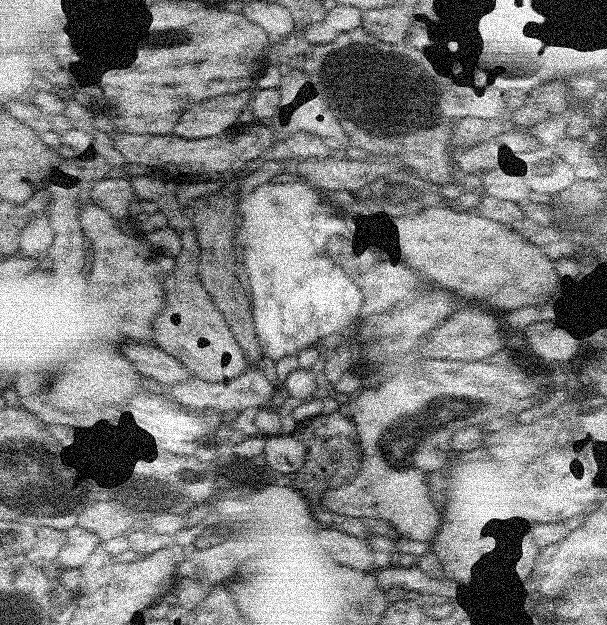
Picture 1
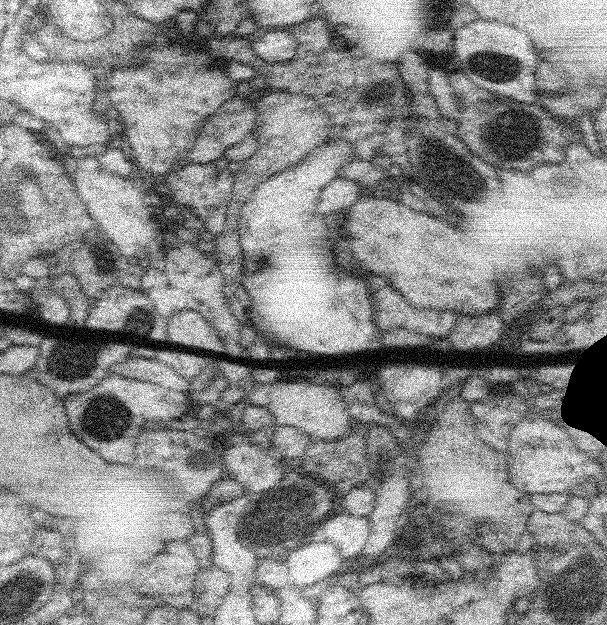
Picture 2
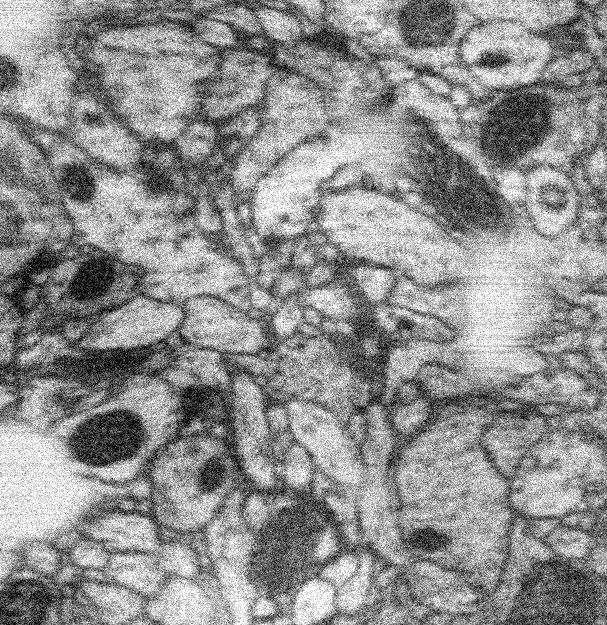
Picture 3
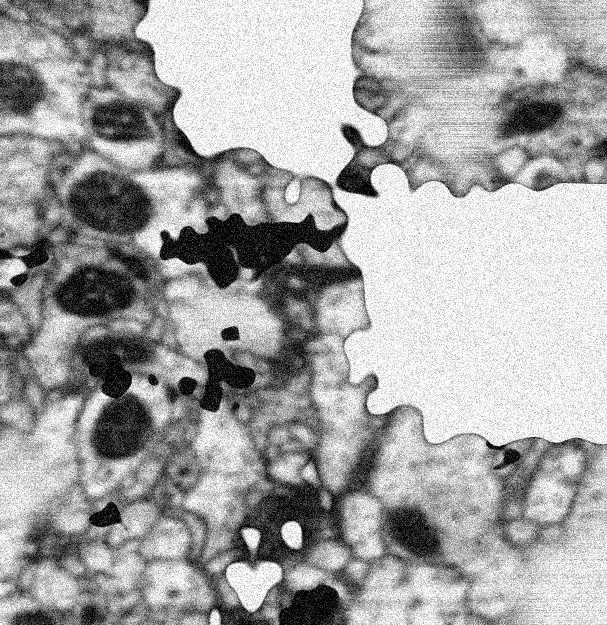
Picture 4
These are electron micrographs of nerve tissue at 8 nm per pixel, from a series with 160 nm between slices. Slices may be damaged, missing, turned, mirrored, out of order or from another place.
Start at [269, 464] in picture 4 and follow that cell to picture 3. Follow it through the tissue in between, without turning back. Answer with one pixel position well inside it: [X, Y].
[296, 466]

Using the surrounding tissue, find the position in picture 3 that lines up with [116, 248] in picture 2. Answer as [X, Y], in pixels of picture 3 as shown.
[114, 248]

